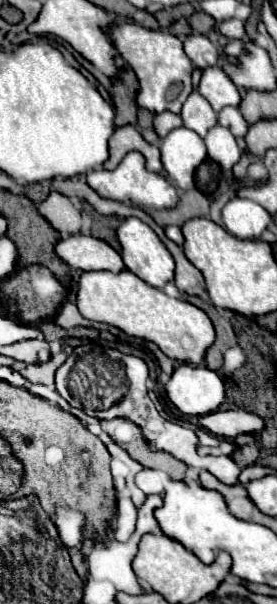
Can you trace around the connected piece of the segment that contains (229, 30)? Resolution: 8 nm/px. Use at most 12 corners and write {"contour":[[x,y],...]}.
{"contour":[[239,19],[217,25],[229,39],[245,39],[245,27]]}

